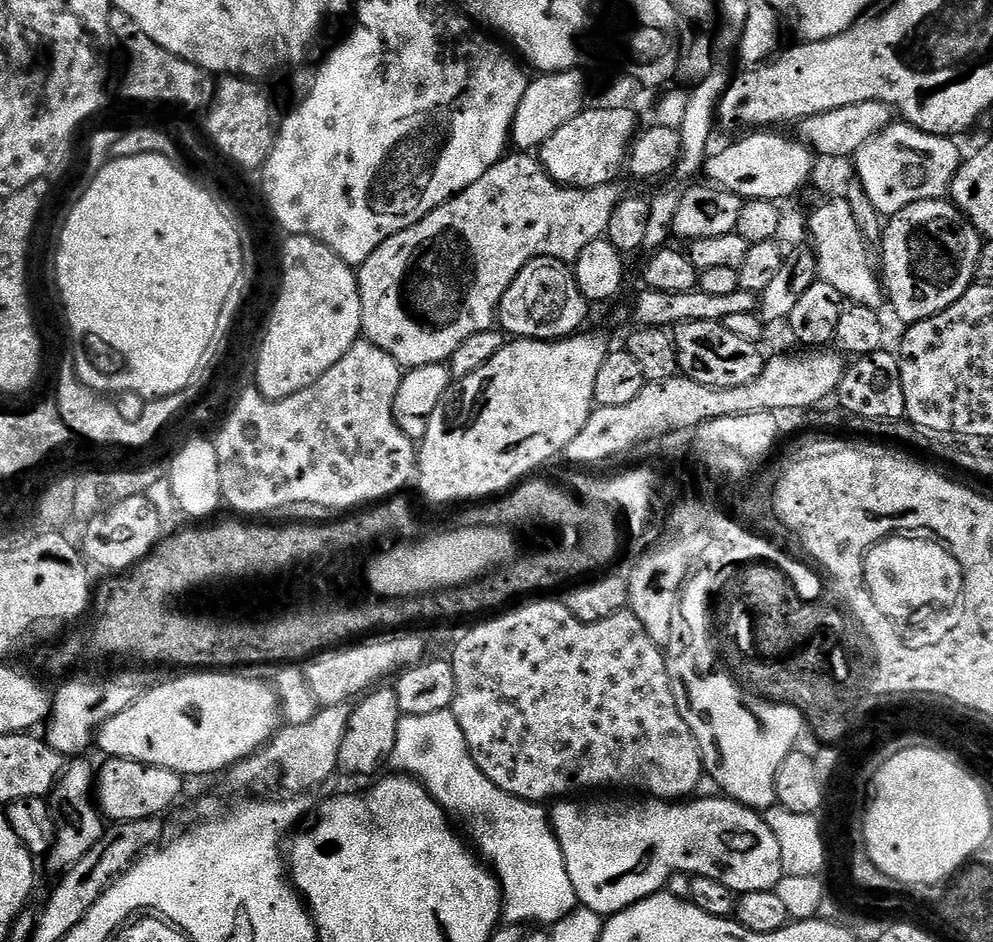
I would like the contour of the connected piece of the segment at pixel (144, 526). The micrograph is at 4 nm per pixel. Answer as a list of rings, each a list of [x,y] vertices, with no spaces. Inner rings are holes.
[[[147,495],[126,498],[118,502],[101,515],[93,516],[89,527],[84,532],[84,552],[100,568],[105,568],[105,573],[119,574],[127,572],[128,569],[136,567],[162,539],[162,521],[158,510],[154,508],[154,502],[150,502]]]

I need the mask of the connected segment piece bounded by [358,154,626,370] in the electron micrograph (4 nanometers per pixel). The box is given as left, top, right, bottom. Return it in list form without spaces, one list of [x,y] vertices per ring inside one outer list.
[[[505,155],[504,159],[499,160],[493,168],[486,170],[486,174],[482,174],[482,178],[478,178],[478,182],[474,182],[469,188],[464,188],[458,195],[451,196],[445,204],[440,204],[414,226],[386,238],[386,242],[382,242],[382,246],[378,246],[378,250],[374,250],[374,254],[370,254],[370,258],[366,258],[366,262],[359,265],[358,279],[362,298],[360,331],[363,339],[386,350],[386,354],[390,354],[400,363],[401,369],[407,370],[427,364],[442,364],[451,361],[454,350],[458,350],[458,346],[462,346],[462,342],[466,342],[466,338],[470,338],[470,334],[478,334],[497,323],[496,311],[500,309],[502,294],[506,294],[506,290],[510,290],[510,282],[514,282],[514,278],[518,278],[520,271],[531,260],[536,260],[539,256],[552,256],[555,260],[575,262],[578,254],[582,254],[582,250],[586,246],[590,246],[590,242],[601,239],[607,233],[610,226],[610,214],[614,214],[618,202],[626,195],[625,189],[620,189],[619,183],[616,182],[603,184],[597,188],[570,188],[566,184],[559,184],[552,178],[548,171],[540,165],[540,161],[535,155],[512,155]]]

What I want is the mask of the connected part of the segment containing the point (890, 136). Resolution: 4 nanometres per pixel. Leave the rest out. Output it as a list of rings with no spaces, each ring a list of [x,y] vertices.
[[[893,122],[856,151],[855,175],[881,217],[897,216],[914,202],[939,200],[949,195],[952,179],[962,163],[960,148],[954,141],[918,130],[907,122]]]

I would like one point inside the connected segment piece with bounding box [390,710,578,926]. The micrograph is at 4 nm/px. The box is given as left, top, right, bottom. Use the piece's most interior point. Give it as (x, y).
(514, 836)

